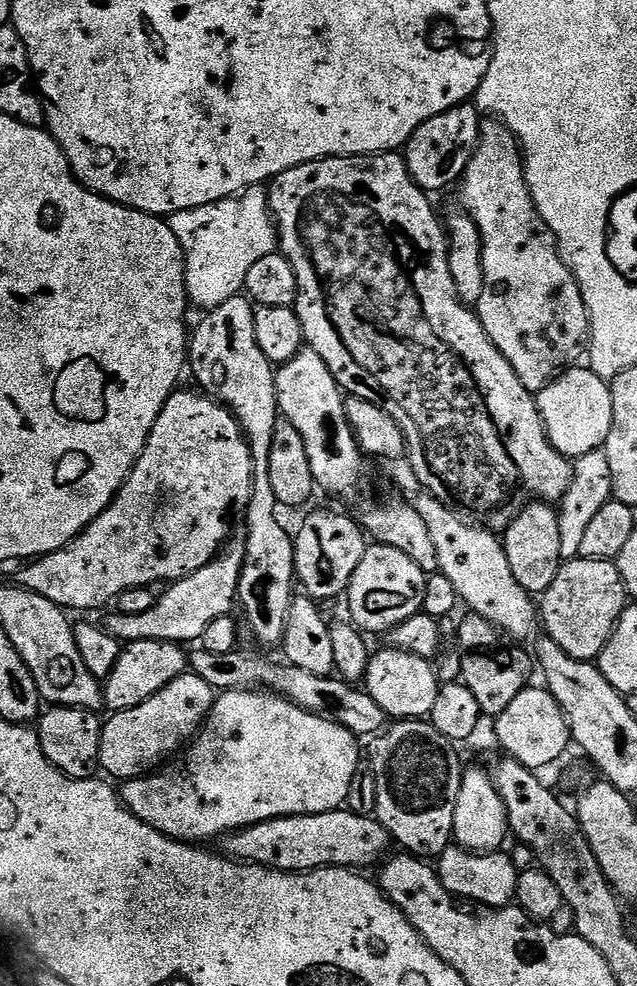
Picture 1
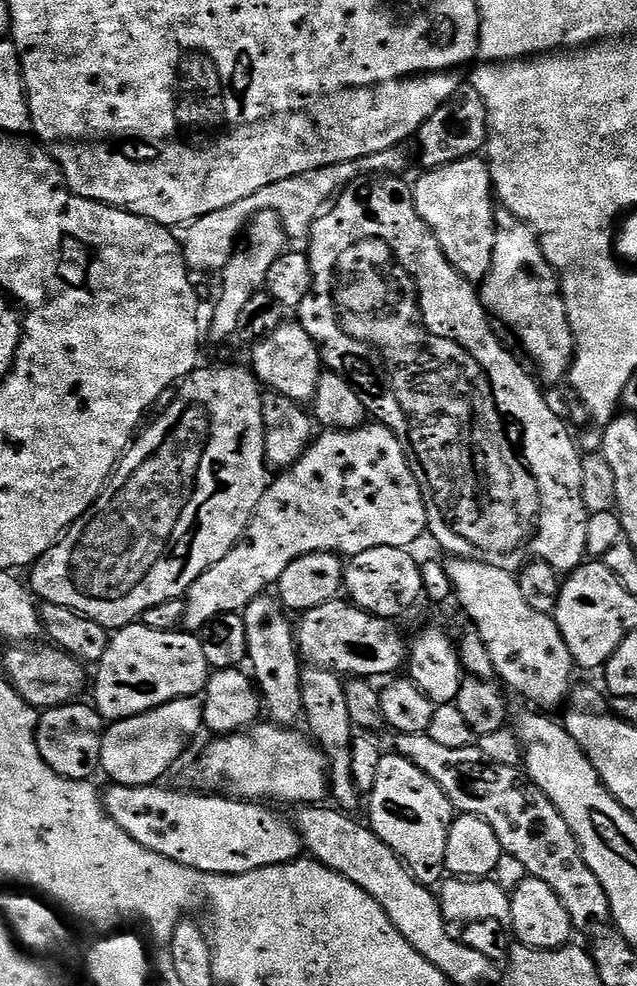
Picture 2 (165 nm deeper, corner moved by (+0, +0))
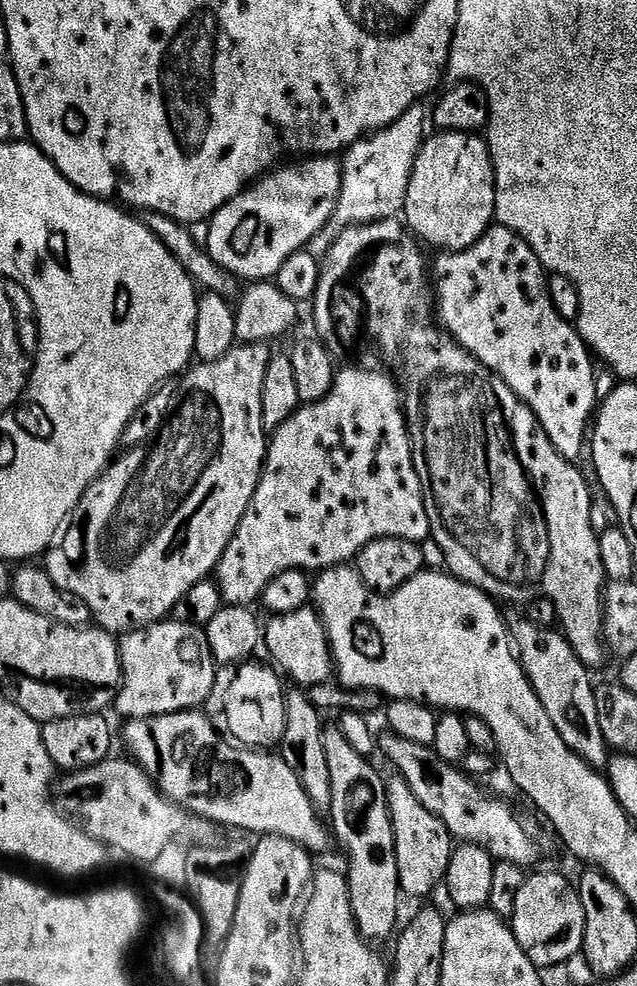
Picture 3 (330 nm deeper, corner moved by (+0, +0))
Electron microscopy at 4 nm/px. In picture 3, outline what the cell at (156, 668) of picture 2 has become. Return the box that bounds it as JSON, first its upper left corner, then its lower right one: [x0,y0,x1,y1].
[114,618,218,721]

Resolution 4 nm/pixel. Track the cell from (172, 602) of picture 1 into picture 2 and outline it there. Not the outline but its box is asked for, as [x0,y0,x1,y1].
[183,422,428,634]

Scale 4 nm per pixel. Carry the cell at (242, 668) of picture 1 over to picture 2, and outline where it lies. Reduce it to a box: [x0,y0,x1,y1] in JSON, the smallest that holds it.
[391,732,612,933]

